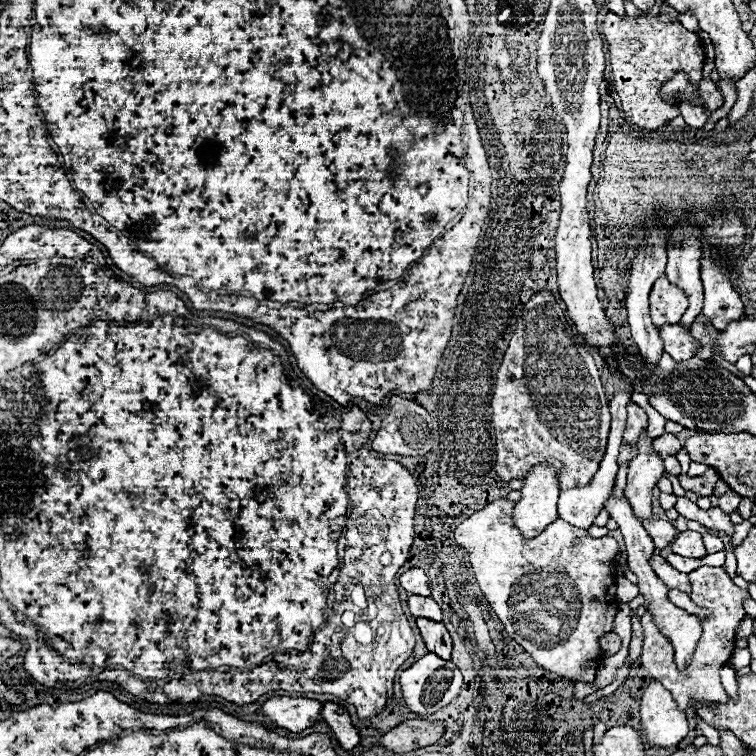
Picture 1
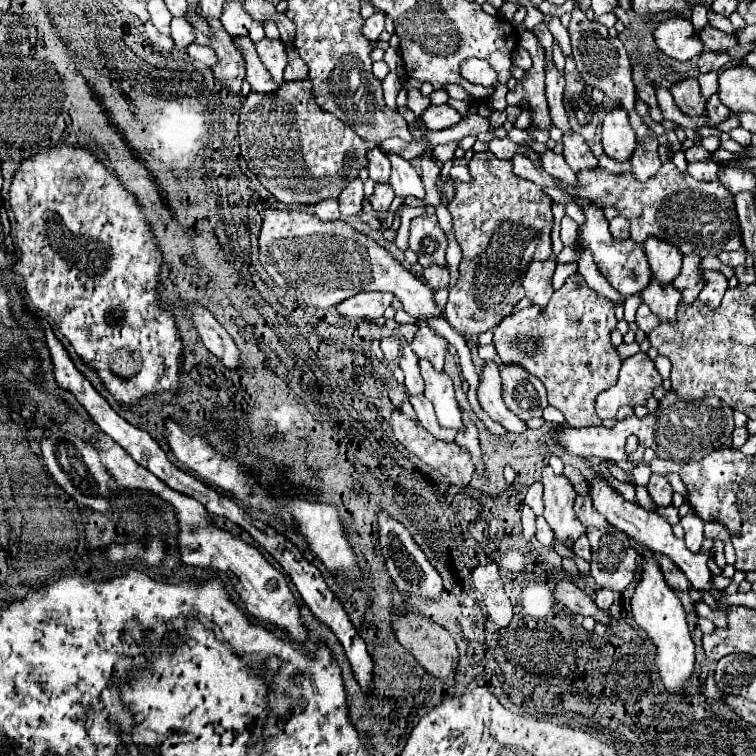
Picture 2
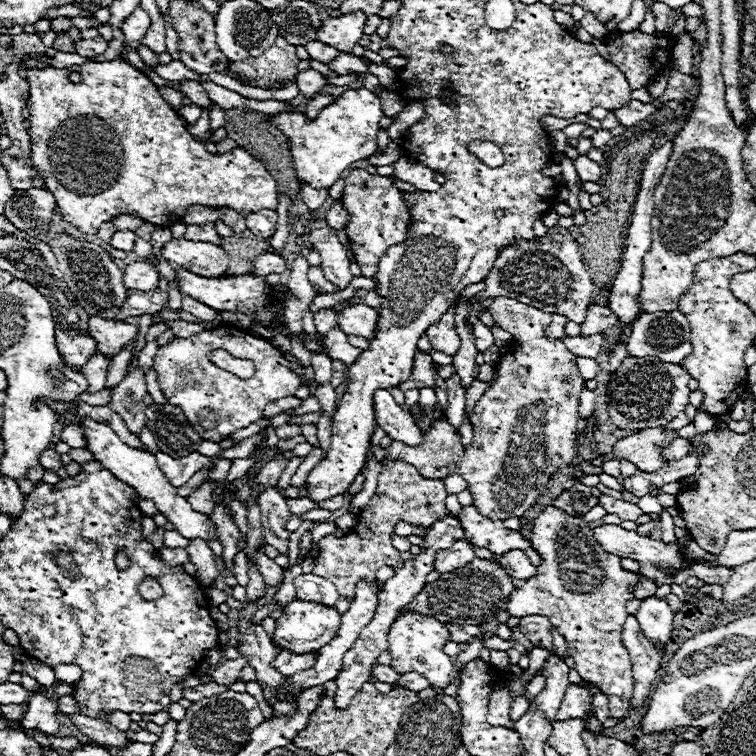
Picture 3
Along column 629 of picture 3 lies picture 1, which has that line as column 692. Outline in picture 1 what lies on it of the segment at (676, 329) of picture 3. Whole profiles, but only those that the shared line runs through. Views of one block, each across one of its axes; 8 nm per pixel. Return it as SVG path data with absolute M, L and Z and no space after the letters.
M666 324L660 336L664 342L664 352L668 352L674 360L688 360L698 348L696 340L690 336L690 332L684 332L680 324Z

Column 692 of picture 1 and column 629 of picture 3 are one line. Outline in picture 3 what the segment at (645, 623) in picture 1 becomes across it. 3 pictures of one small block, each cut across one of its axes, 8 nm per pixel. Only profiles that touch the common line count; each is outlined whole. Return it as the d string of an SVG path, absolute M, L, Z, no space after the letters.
M552 504L544 506L532 520L530 542L540 554L542 564L534 580L524 582L520 592L514 590L510 594L510 616L546 616L564 636L568 656L574 658L580 678L598 686L608 696L612 718L624 718L630 710L634 678L630 654L622 644L622 626L628 616L626 602L634 600L632 586L638 584L640 576L624 570L616 554L604 552L588 522Z

